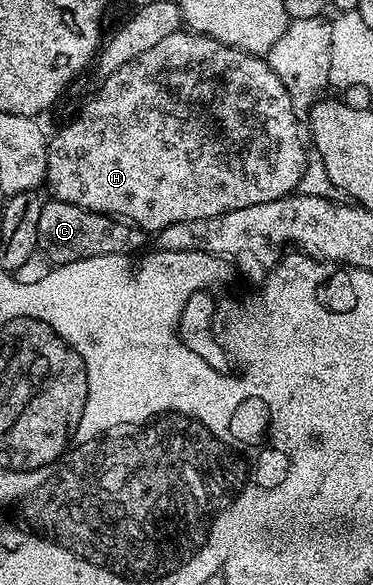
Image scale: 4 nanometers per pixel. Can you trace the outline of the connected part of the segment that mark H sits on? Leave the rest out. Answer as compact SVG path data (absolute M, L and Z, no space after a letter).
M179 31L160 39L156 47L144 51L136 59L124 63L114 73L105 78L106 81L94 93L94 98L79 111L58 134L49 138L48 167L45 184L57 200L72 203L76 207L84 207L93 213L105 213L108 217L116 217L150 235L157 235L164 227L172 227L172 223L184 223L192 219L208 219L212 215L224 215L228 211L240 211L240 207L252 207L256 203L272 203L281 197L291 196L301 186L302 176L308 160L308 145L302 142L304 129L298 126L299 110L290 97L286 85L272 71L269 60L256 53L246 53L234 45L208 37L205 33Z

